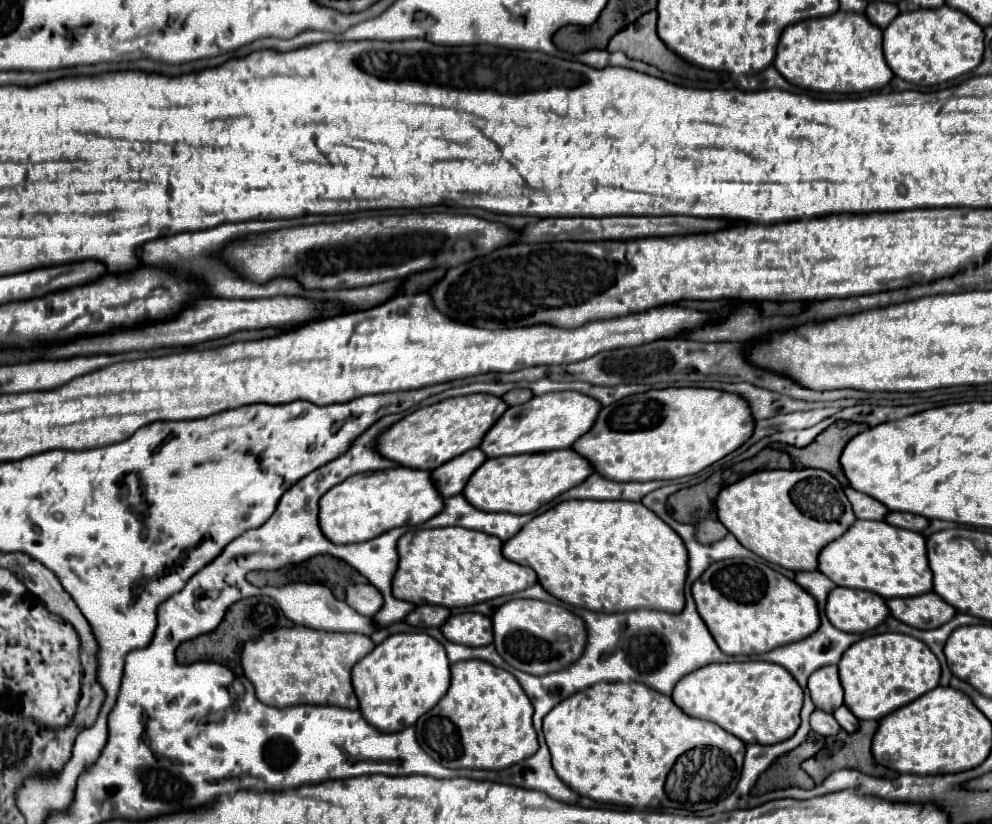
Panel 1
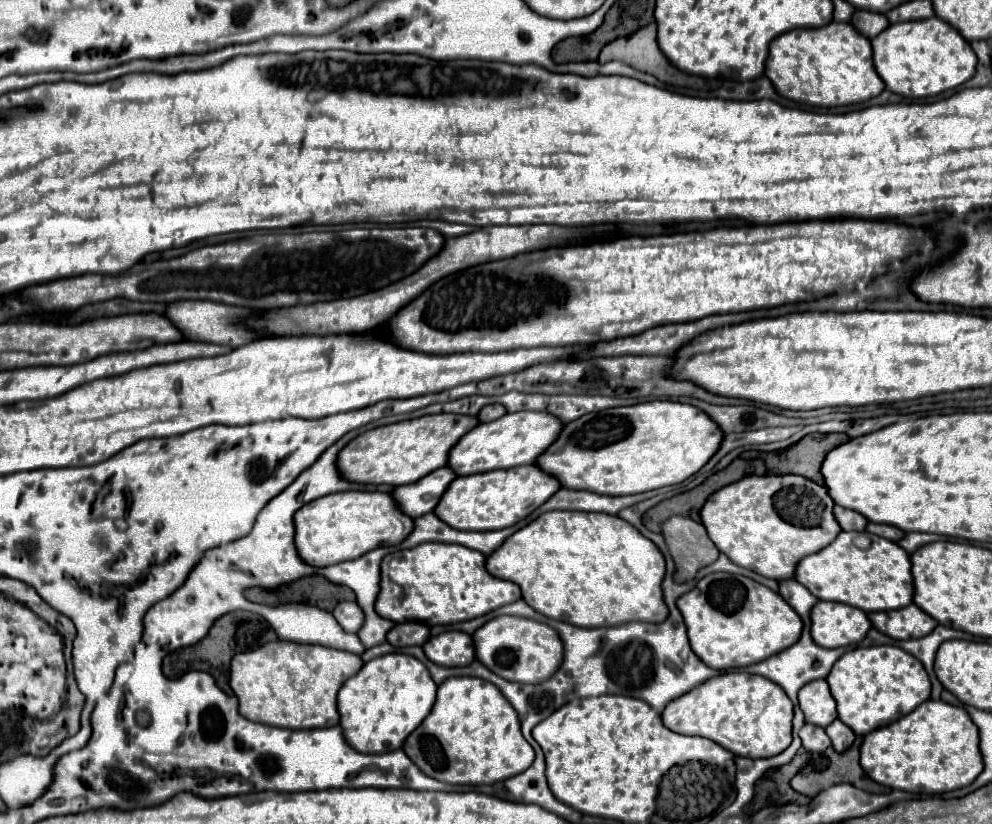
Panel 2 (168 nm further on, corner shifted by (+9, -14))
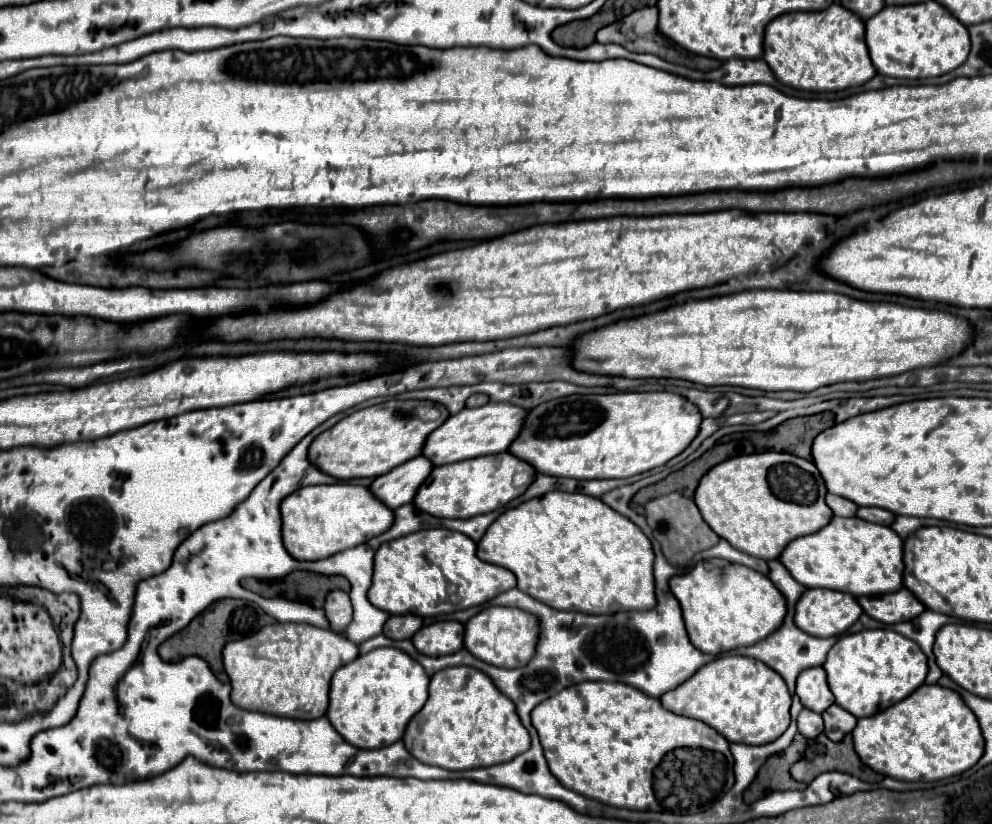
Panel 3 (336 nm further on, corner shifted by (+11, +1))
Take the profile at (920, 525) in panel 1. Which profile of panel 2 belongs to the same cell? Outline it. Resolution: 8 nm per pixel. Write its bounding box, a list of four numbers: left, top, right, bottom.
[867,524,905,542]

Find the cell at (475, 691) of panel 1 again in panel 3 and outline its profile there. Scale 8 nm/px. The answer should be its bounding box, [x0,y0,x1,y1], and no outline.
[403,667,531,771]

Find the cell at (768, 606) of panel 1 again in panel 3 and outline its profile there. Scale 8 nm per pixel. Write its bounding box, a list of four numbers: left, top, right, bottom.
[669,559,787,655]

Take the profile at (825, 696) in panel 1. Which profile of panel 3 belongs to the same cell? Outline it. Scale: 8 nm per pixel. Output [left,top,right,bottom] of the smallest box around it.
[795,667,835,713]

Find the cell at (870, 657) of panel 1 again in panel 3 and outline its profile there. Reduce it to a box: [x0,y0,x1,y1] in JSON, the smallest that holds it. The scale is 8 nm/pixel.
[823,629,927,717]

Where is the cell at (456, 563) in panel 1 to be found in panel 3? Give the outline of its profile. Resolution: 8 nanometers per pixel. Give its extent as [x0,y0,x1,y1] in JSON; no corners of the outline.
[367,529,515,617]

